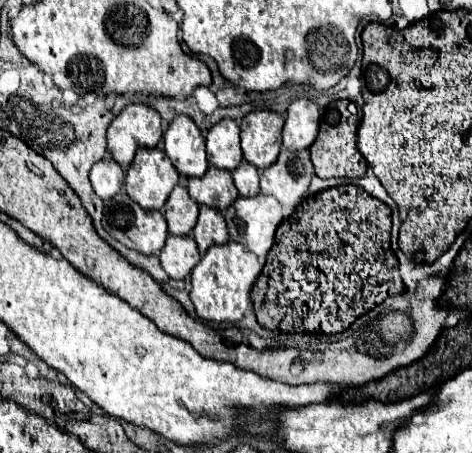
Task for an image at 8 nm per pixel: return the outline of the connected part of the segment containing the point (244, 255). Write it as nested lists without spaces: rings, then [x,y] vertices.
[[[228,241],[224,245],[212,245],[200,263],[192,269],[190,283],[190,299],[194,303],[196,315],[206,321],[214,323],[236,323],[244,317],[244,311],[250,307],[250,289],[256,283],[258,275],[262,271],[262,265],[258,263],[258,257],[238,245],[236,241]]]

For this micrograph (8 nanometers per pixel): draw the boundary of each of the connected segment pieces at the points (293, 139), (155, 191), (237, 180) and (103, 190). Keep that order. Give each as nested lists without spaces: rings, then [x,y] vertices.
[[[294,99],[286,111],[286,121],[282,129],[282,145],[300,151],[308,149],[318,135],[320,111],[310,99]]]
[[[144,147],[126,173],[126,193],[144,209],[162,209],[178,179],[180,173],[162,149]]]
[[[242,161],[232,171],[232,179],[234,179],[234,185],[236,185],[236,189],[242,197],[252,197],[252,195],[260,193],[260,189],[258,189],[258,171],[256,171],[254,165]]]
[[[102,159],[90,169],[90,181],[100,199],[110,199],[124,189],[124,171],[114,159]]]

